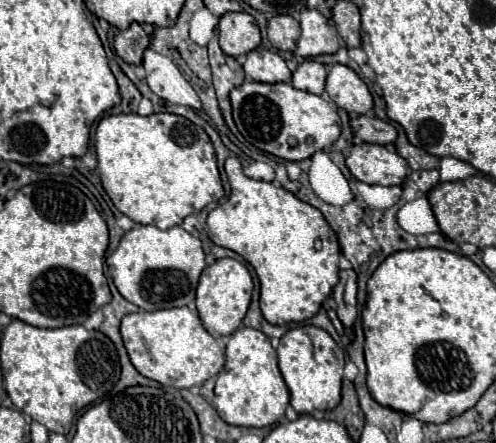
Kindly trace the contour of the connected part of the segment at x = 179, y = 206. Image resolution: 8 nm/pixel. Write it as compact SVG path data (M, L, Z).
M128 113L104 117L96 127L96 156L96 174L102 181L104 191L120 213L128 215L140 225L170 229L174 225L182 225L184 217L224 197L224 187L216 167L216 153L210 137L202 127L174 113L152 113L148 117Z

